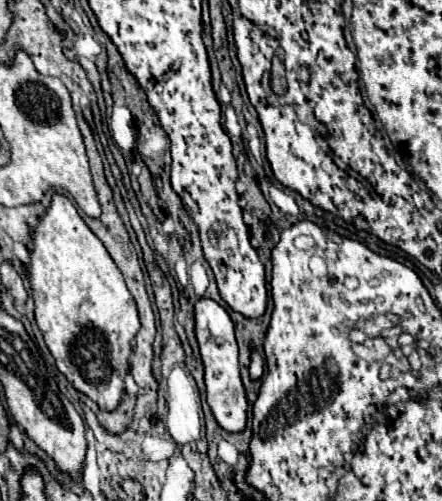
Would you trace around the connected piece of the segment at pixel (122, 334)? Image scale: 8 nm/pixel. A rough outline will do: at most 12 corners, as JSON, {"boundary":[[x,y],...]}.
{"boundary":[[55,192],[25,272],[59,372],[99,408],[125,390],[135,300]]}

